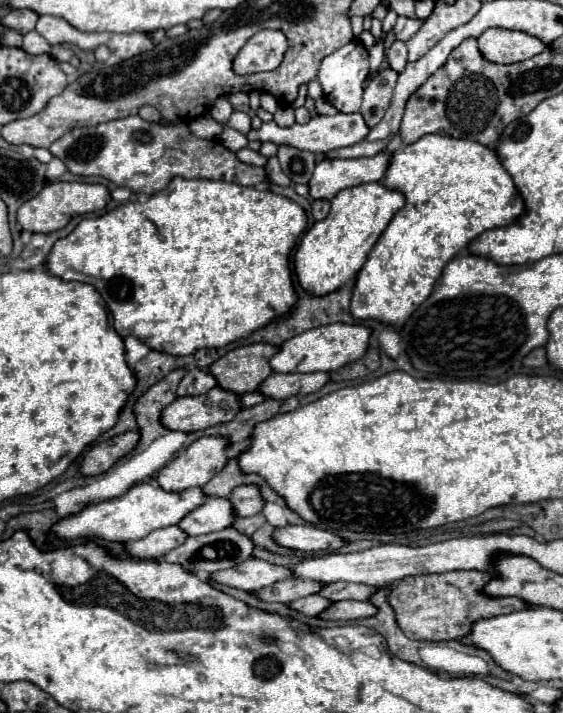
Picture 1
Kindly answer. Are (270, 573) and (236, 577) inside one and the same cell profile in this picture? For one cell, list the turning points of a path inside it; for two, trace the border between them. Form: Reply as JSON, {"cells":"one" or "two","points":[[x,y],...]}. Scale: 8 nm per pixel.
{"cells":"one","points":[[265,576]]}

